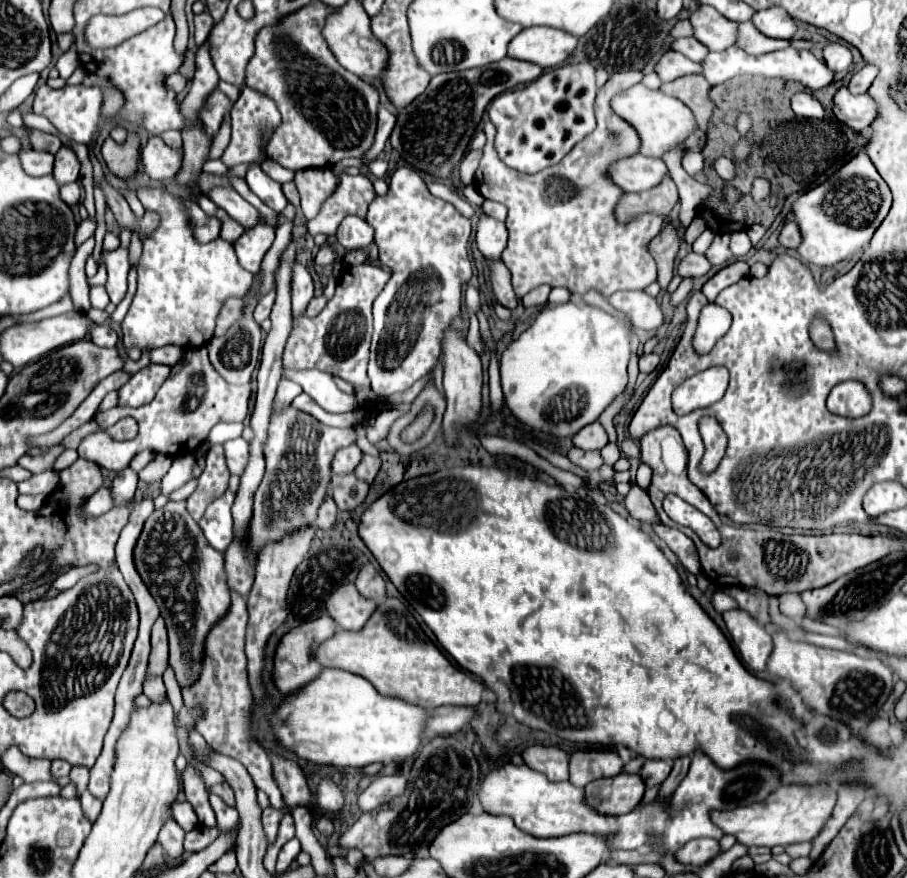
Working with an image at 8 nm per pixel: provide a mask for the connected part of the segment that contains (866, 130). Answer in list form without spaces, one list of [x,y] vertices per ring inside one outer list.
[[[841,87],[835,95],[833,113],[841,123],[849,125],[857,133],[869,135],[873,121],[879,119],[879,103],[867,93],[853,95],[847,87]]]

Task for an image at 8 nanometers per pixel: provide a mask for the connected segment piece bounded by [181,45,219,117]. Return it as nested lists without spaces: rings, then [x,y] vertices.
[[[201,45],[199,51],[197,51],[197,71],[195,71],[195,77],[191,81],[187,97],[181,103],[183,115],[187,115],[187,117],[195,115],[197,109],[203,105],[207,93],[211,93],[217,87],[217,83],[219,83],[219,77],[217,77],[217,71],[213,67],[213,61],[209,57],[207,45]]]

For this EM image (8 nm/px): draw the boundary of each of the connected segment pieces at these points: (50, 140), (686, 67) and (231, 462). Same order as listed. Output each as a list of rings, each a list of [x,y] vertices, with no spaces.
[[[31,129],[31,131],[29,131],[29,137],[31,137],[31,145],[33,145],[35,149],[41,149],[41,151],[57,153],[59,147],[61,147],[59,137],[49,135],[49,133],[43,133],[43,131],[37,131],[37,129]]]
[[[667,51],[657,67],[655,67],[657,75],[661,77],[661,81],[673,81],[673,79],[679,79],[683,75],[695,75],[695,73],[703,73],[703,67],[699,63],[693,63],[691,59],[685,59],[685,55],[677,53],[677,51]]]
[[[233,439],[233,441],[227,441],[223,445],[225,449],[225,457],[227,457],[227,467],[231,473],[237,473],[241,475],[241,471],[245,469],[245,463],[247,463],[247,457],[249,457],[249,445],[245,439]]]

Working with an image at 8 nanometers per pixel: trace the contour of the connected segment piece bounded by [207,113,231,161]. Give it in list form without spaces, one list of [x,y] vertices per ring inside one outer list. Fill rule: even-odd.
[[[225,113],[221,127],[213,139],[207,161],[220,159],[231,139],[231,115]]]

